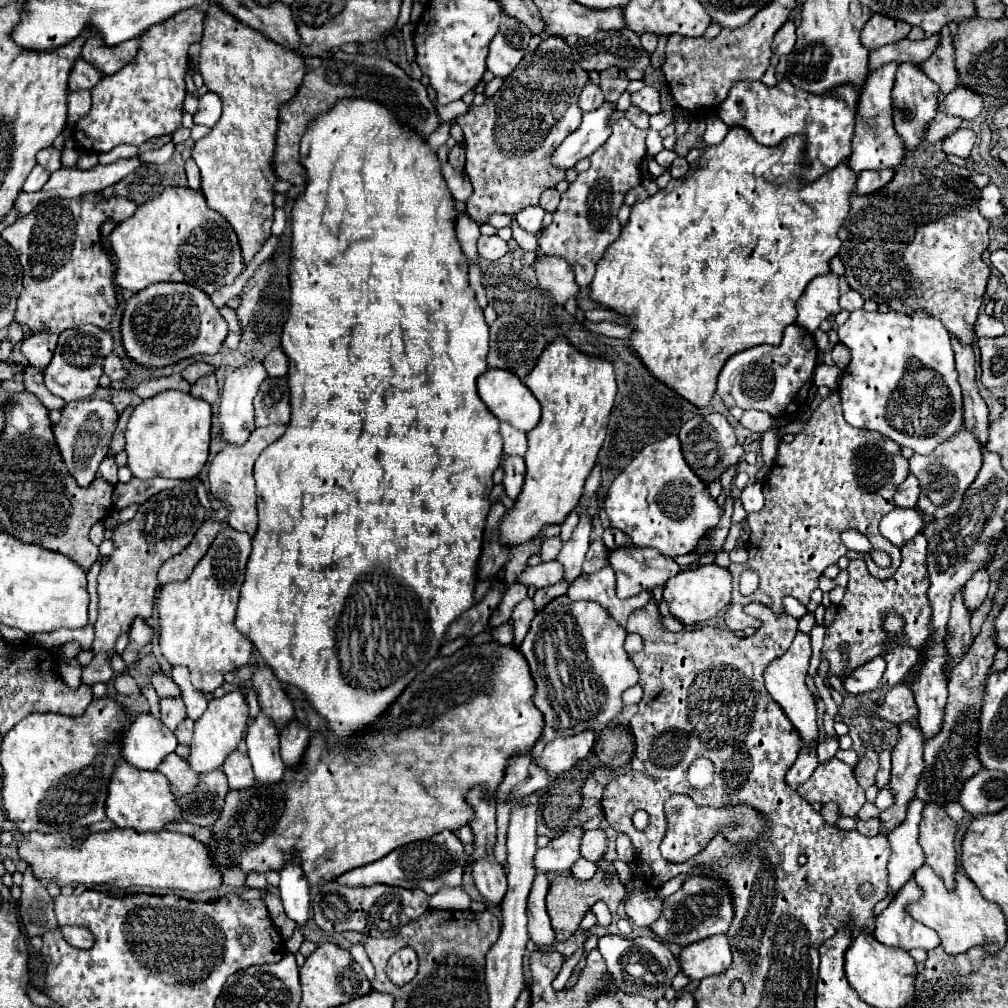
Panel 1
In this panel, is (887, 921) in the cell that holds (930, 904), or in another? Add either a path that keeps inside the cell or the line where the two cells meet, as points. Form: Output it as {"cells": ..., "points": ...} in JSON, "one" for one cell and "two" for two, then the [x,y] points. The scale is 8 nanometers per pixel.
{"cells":"two","points":[[921,887],[924,891],[923,898],[913,903],[908,910],[910,910],[910,914],[917,921],[924,923],[927,927]]}

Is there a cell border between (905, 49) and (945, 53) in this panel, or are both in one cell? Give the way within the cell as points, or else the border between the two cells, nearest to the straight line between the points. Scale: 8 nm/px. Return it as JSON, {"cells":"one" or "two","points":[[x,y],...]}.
{"cells":"two","points":[[920,64],[923,63],[923,61],[926,61],[935,52],[935,49],[937,49],[937,47],[940,45],[940,33]]}

